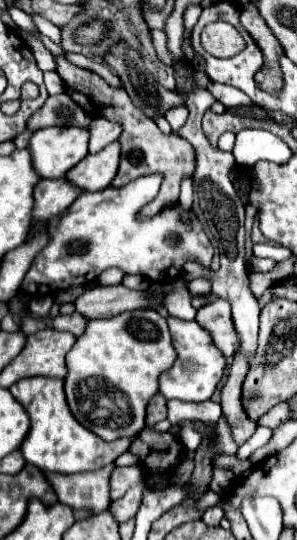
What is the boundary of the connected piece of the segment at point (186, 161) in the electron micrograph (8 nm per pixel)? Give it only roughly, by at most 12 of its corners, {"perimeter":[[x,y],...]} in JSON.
{"perimeter":[[56,58],[66,94],[90,116],[118,122],[114,186],[160,174],[138,220],[172,208],[194,172],[194,148],[162,134],[124,88]]}

